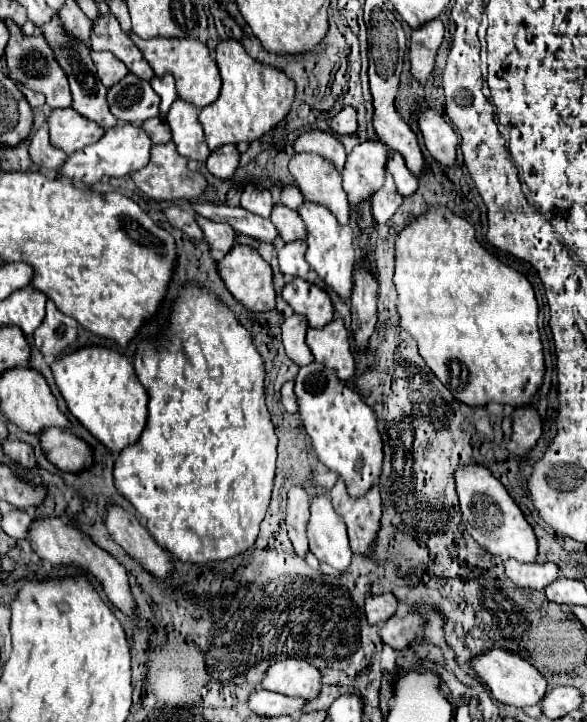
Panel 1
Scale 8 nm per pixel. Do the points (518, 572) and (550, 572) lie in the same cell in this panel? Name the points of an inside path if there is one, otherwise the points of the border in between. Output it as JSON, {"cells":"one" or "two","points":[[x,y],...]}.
{"cells":"one","points":[[534,568]]}

